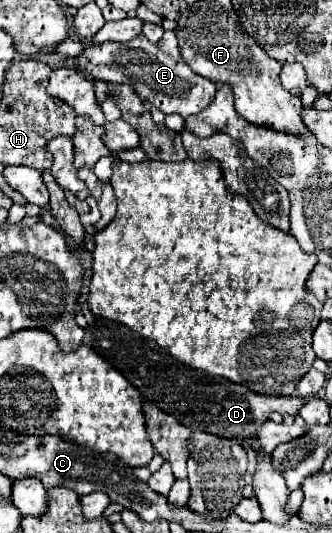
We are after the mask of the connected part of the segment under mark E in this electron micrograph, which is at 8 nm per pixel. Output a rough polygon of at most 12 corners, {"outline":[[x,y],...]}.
{"outline":[[144,35],[86,47],[92,79],[144,83],[138,93],[184,119],[210,105],[214,81],[194,75],[178,39]]}

